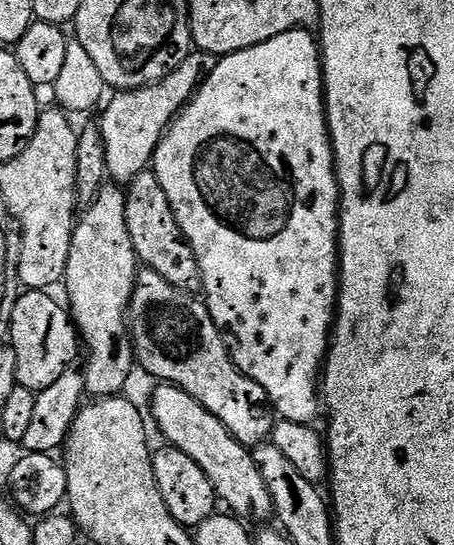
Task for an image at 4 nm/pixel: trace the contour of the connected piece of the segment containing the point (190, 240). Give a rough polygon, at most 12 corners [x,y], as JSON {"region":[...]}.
{"region":[[319,40],[220,57],[151,171],[211,318],[313,424],[341,187]]}

